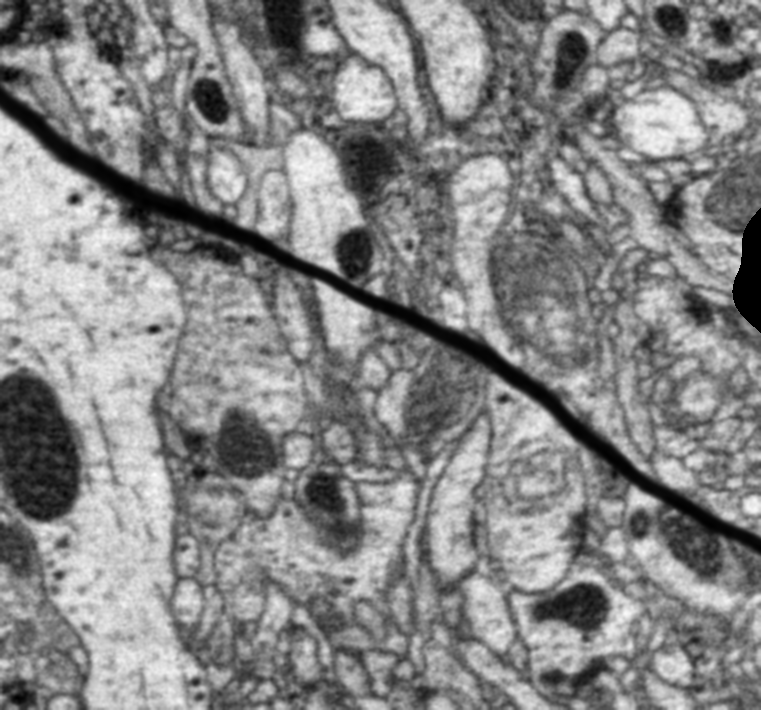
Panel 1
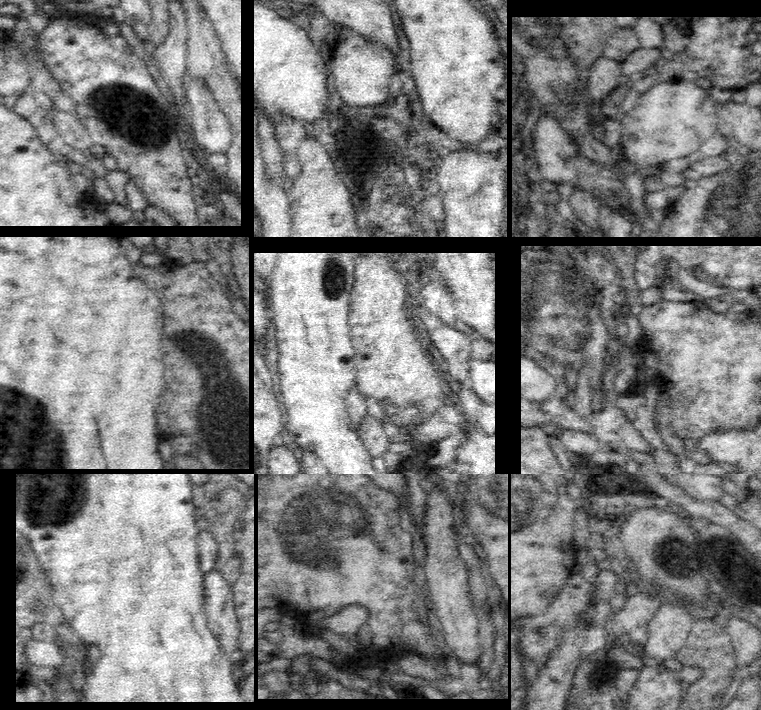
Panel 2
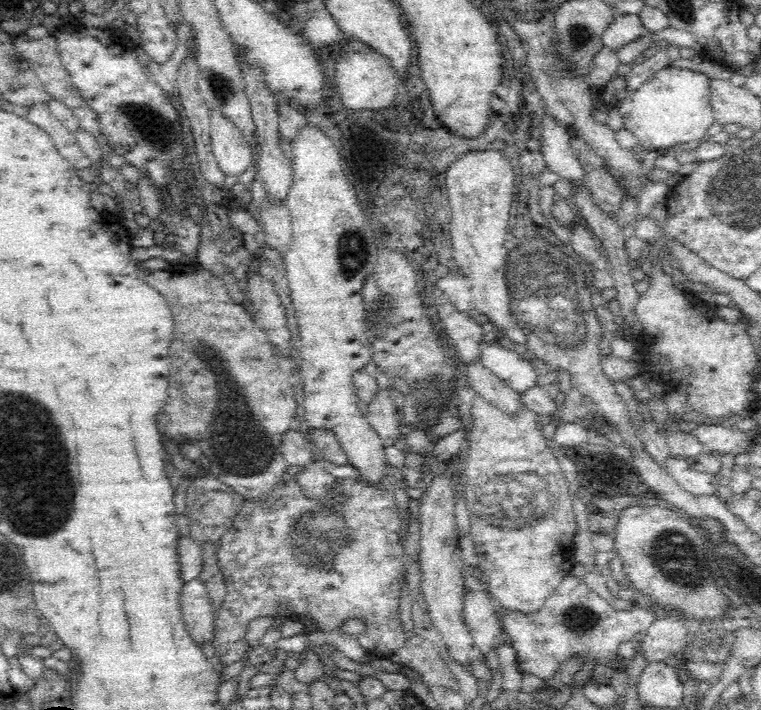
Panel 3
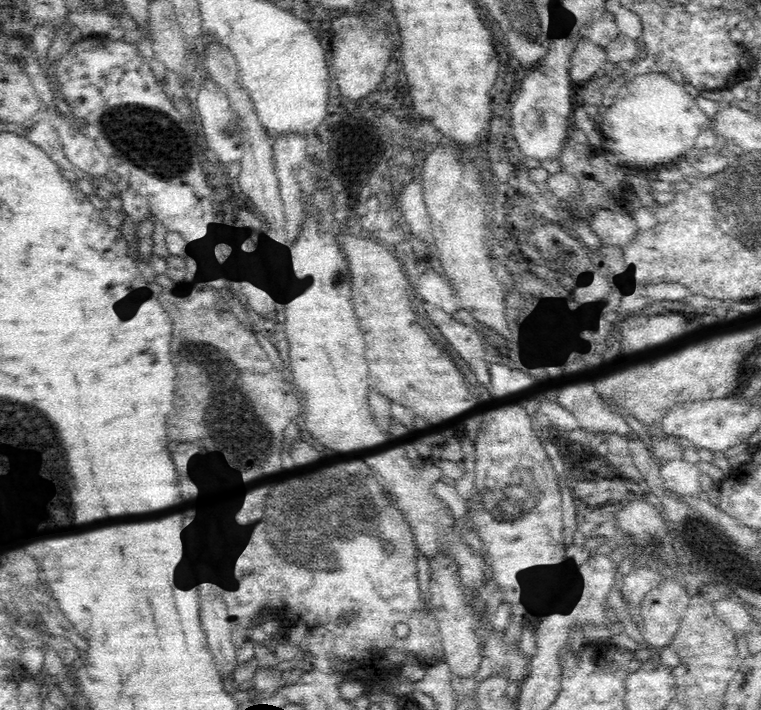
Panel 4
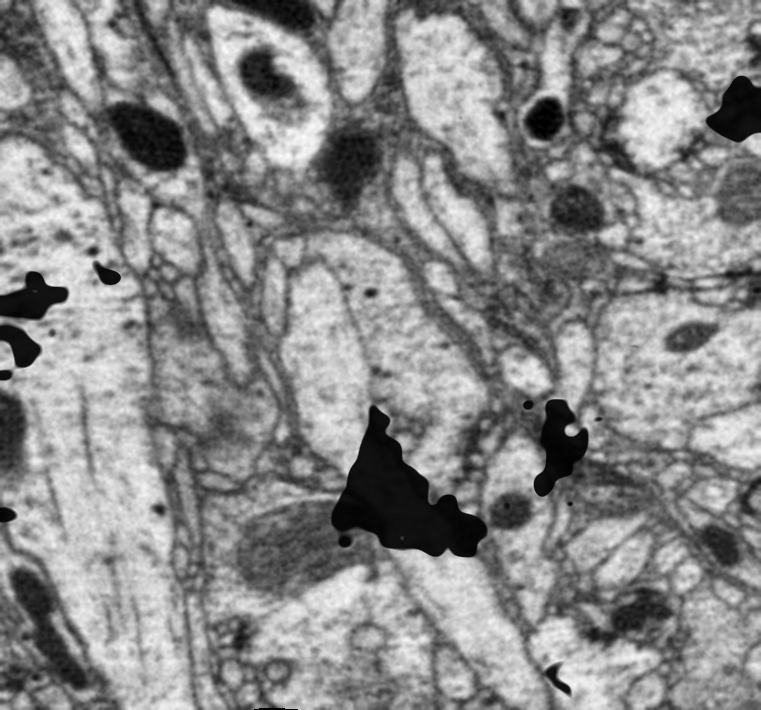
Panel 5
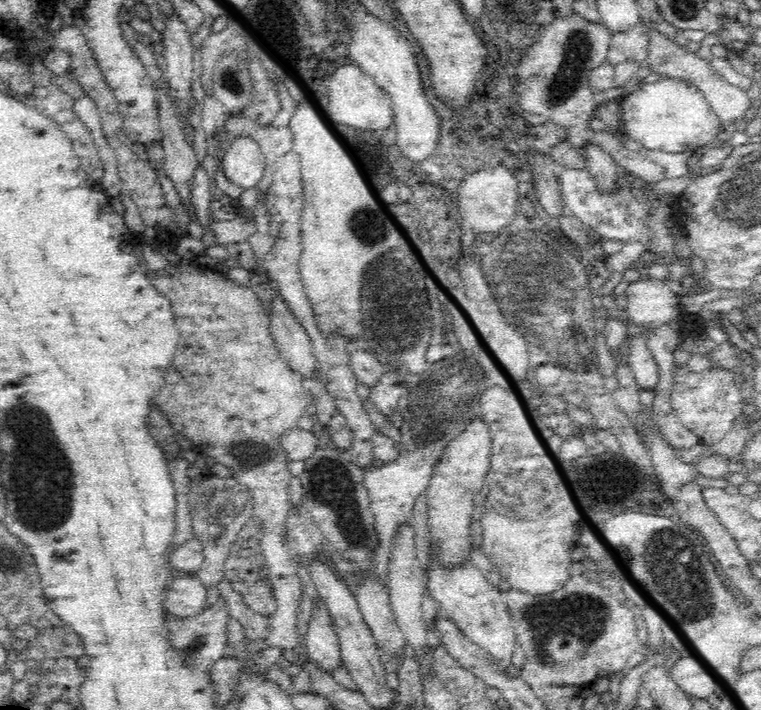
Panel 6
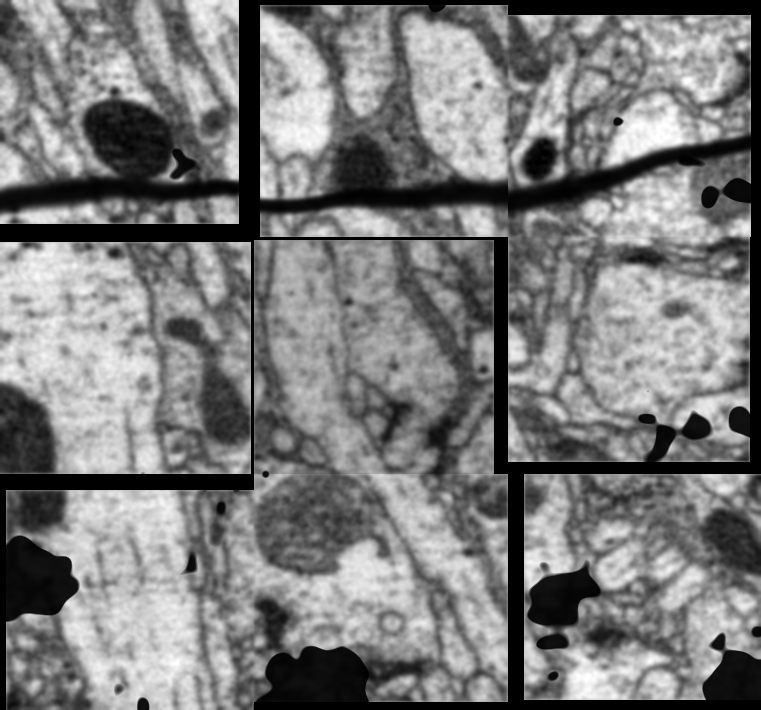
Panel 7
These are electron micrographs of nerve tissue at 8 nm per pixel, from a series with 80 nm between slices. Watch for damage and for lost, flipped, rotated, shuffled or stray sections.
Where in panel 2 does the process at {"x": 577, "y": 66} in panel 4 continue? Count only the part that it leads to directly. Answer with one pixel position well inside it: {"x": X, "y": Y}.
{"x": 607, "y": 76}

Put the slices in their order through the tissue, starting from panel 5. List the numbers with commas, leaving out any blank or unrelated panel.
5, 7, 4, 2, 3, 1, 6

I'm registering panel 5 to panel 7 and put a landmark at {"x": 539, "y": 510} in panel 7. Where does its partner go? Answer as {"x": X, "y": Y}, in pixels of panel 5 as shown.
{"x": 532, "y": 525}

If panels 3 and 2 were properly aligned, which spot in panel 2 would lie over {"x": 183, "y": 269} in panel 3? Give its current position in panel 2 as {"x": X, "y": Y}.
{"x": 177, "y": 264}

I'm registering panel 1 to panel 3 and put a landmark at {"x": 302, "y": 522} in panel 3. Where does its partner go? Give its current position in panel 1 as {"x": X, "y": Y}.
{"x": 300, "y": 526}

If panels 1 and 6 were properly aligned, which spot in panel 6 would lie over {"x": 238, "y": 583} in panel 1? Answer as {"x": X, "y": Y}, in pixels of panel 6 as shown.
{"x": 247, "y": 578}

